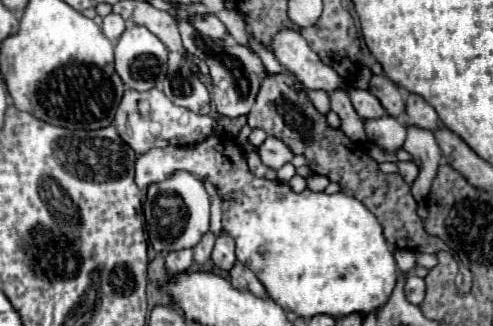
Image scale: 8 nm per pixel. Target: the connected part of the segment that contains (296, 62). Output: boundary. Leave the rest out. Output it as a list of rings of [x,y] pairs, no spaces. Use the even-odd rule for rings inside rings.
[[[282,29],[272,37],[272,53],[306,89],[324,89],[330,93],[344,87],[344,79],[332,67],[324,65],[294,29]]]

